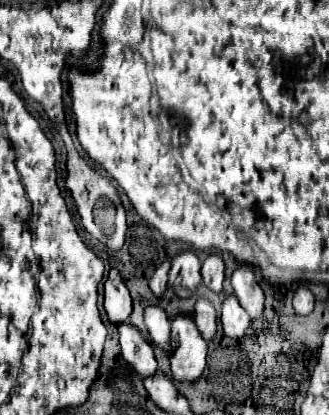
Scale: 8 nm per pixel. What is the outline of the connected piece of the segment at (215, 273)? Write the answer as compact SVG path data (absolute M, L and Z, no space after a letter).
M210 255L202 263L202 281L214 293L222 291L222 283L224 283L224 261L222 261L220 255Z

